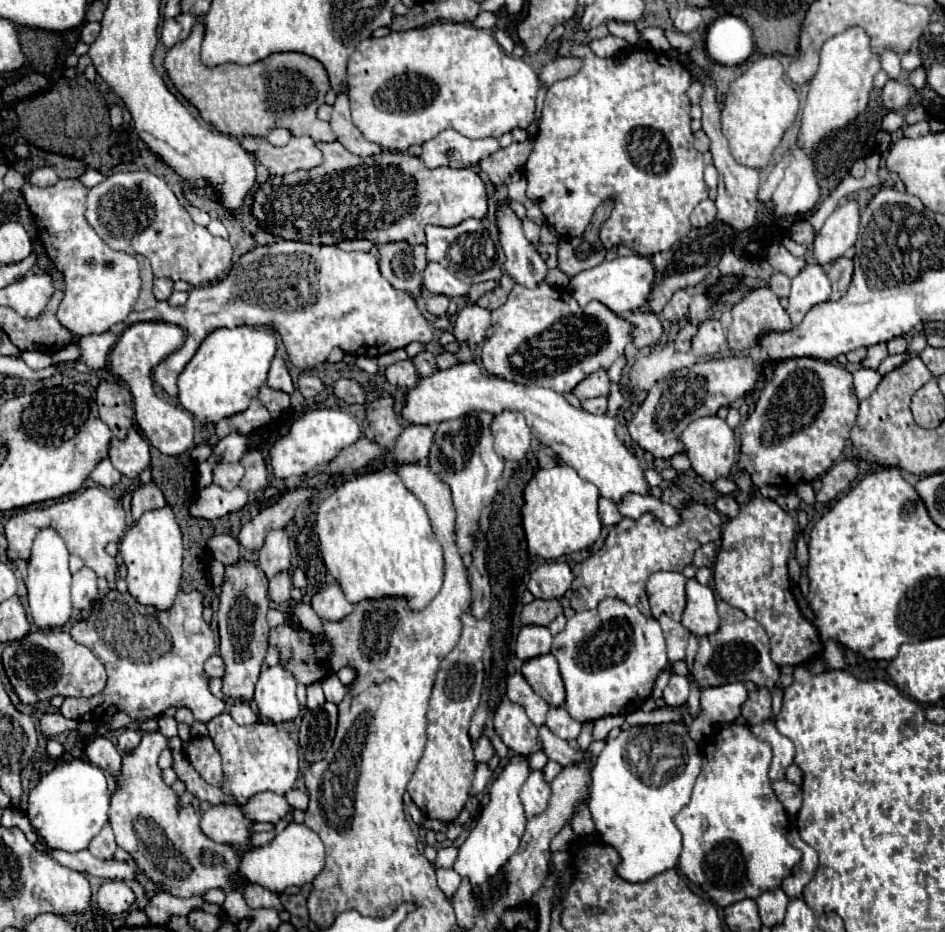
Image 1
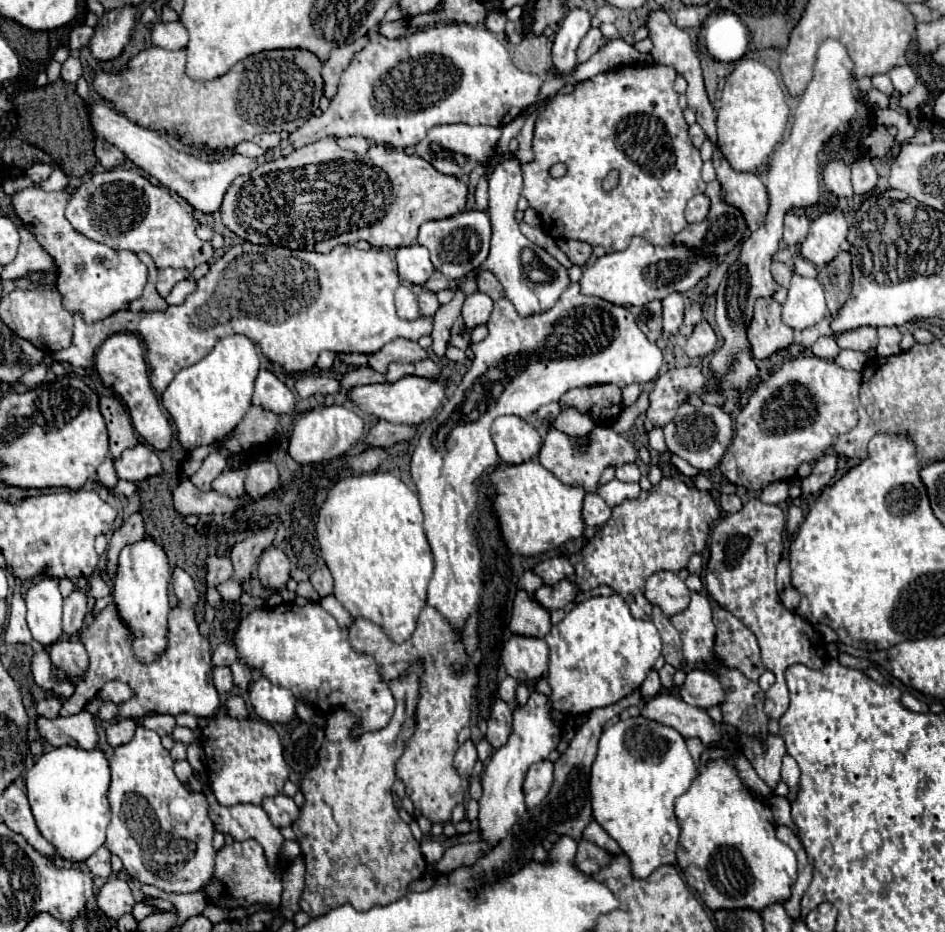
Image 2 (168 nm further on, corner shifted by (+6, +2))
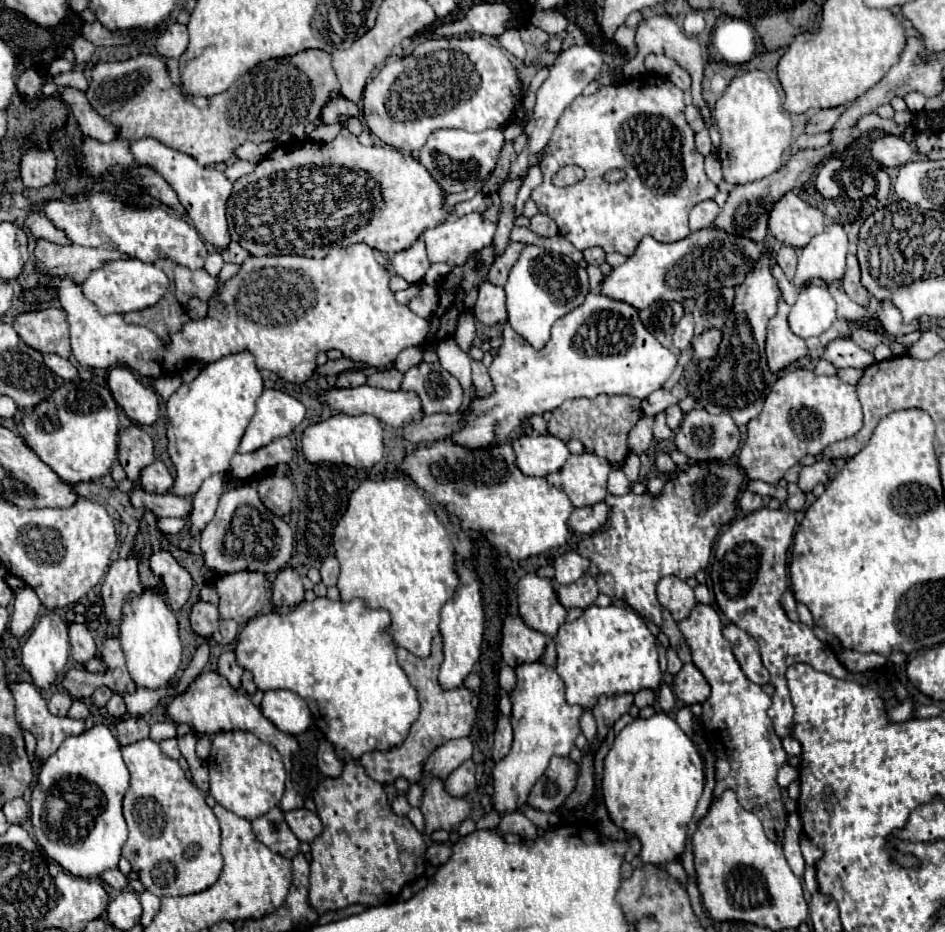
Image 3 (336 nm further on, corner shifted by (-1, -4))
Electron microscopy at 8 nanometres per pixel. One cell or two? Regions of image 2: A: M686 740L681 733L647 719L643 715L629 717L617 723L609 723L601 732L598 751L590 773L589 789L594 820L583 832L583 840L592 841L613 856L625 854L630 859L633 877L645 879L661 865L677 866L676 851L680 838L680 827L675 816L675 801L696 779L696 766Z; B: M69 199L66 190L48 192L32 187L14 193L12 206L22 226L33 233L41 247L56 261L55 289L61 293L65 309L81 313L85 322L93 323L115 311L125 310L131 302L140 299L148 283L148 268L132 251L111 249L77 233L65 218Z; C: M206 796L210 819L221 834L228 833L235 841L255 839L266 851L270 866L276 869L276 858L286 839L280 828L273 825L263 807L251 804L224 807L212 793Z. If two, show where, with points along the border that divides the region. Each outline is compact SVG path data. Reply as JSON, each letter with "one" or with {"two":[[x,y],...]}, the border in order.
{"A":{"two":[[593,820],[616,842],[624,853]]},"B":"one","C":"one"}

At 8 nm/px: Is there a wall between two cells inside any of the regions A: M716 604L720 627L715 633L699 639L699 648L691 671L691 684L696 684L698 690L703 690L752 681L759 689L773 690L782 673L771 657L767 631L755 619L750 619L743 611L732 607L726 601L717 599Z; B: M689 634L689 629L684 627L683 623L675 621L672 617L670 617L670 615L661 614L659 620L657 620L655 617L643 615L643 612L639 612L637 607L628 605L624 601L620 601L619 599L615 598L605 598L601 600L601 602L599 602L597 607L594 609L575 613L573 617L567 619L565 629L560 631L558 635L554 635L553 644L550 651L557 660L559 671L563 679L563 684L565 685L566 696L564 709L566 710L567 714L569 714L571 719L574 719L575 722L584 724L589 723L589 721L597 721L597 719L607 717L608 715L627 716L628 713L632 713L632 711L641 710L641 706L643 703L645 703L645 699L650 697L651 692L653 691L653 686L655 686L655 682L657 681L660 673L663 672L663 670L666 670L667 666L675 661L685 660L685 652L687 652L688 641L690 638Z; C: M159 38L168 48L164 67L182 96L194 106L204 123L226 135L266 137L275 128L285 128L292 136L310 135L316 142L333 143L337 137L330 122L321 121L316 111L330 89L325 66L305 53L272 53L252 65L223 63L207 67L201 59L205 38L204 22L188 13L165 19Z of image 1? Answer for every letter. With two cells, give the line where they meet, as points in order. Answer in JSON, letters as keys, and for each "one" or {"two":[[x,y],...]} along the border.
{"A":"one","B":{"two":[[659,620],[660,629],[664,636],[666,654],[670,663]]},"C":{"two":[[196,20],[190,32],[181,41],[168,48]]}}

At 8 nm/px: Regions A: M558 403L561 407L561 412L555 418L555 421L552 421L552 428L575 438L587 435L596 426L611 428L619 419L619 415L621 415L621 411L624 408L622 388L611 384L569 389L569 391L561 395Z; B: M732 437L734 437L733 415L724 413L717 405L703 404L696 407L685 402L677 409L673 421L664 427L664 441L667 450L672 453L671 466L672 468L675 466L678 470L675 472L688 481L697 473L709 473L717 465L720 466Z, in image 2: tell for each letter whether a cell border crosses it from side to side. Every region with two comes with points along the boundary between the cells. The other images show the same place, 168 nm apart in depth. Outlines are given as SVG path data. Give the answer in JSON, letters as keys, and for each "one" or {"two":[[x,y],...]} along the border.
{"A":{"two":[[561,410],[567,407],[576,408],[585,413],[596,425]]},"B":{"two":[[672,454],[674,452],[700,471]]}}

